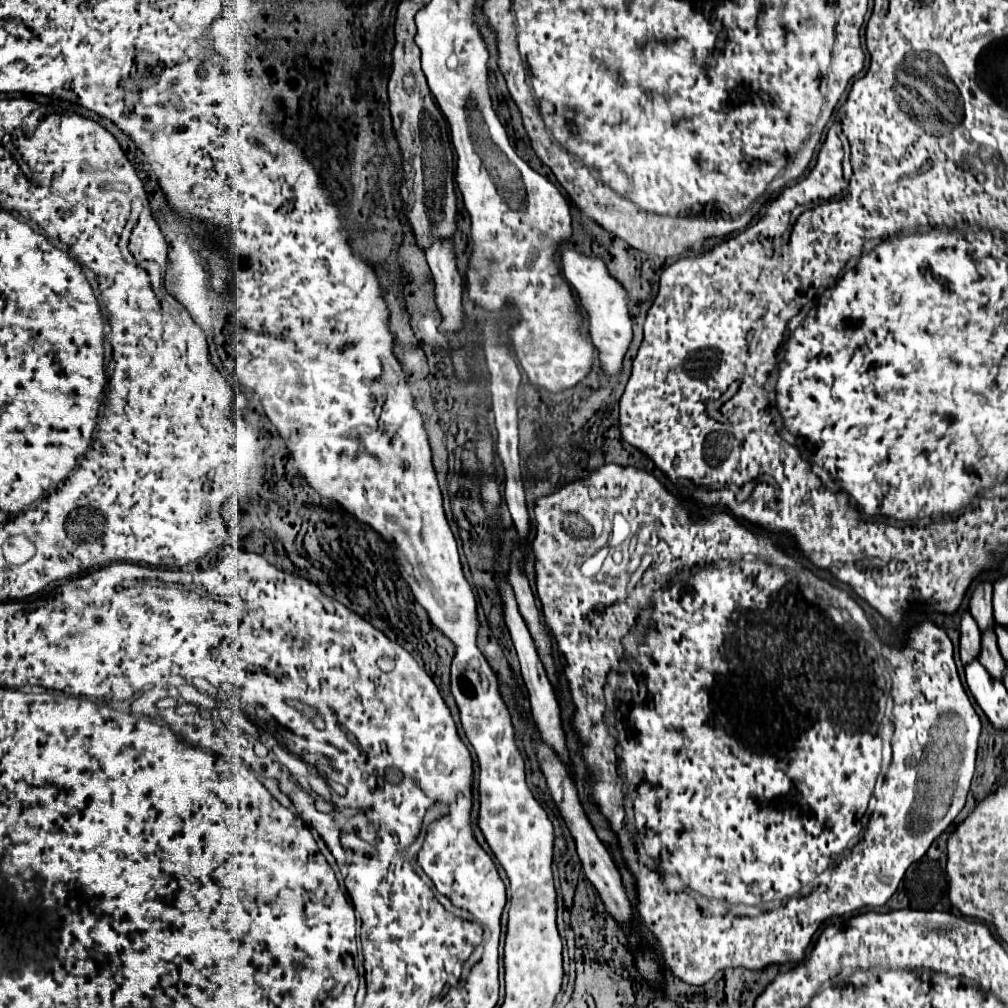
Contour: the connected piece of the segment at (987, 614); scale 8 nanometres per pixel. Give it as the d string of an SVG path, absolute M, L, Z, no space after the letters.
M979 583L977 589L973 591L973 597L971 597L969 611L971 611L973 619L977 621L981 633L995 625L995 621L993 621L993 607L991 607L991 595L993 595L991 583Z

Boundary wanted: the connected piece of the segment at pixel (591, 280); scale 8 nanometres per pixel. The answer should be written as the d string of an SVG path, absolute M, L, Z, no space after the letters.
M563 249L563 277L567 283L579 293L581 305L589 317L589 333L591 341L599 351L599 359L603 365L603 375L609 377L621 371L621 359L631 343L631 315L627 311L627 293L623 285L613 279L603 263L593 255L583 255L573 249Z

